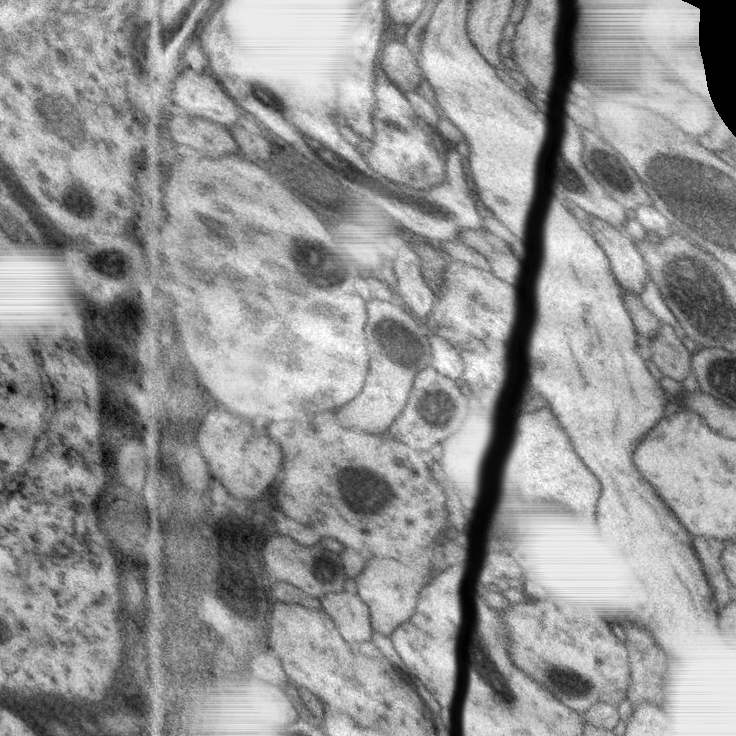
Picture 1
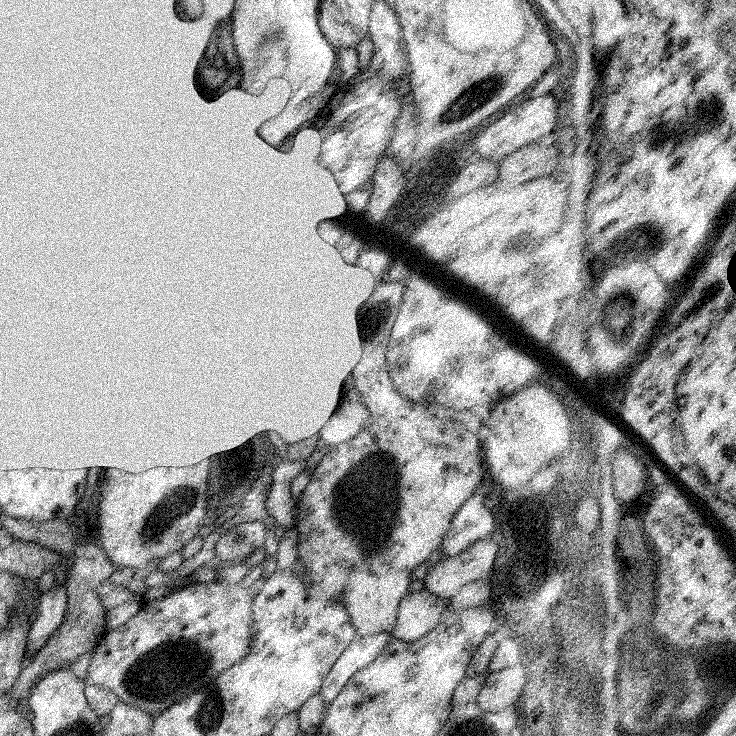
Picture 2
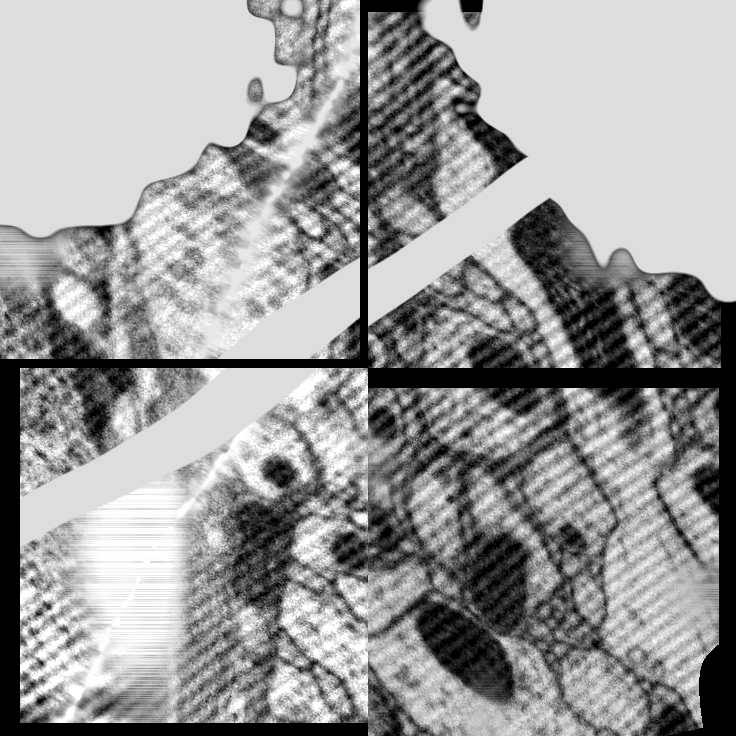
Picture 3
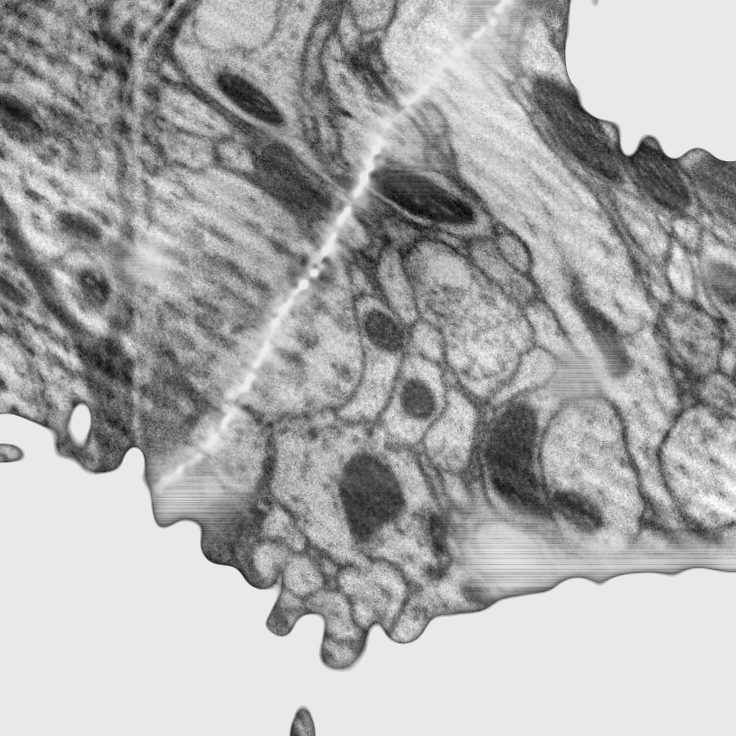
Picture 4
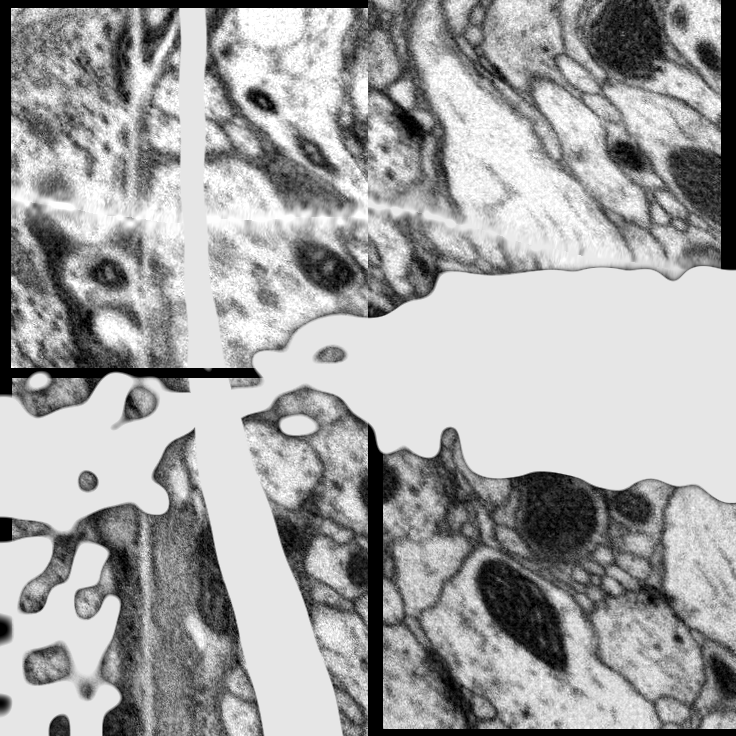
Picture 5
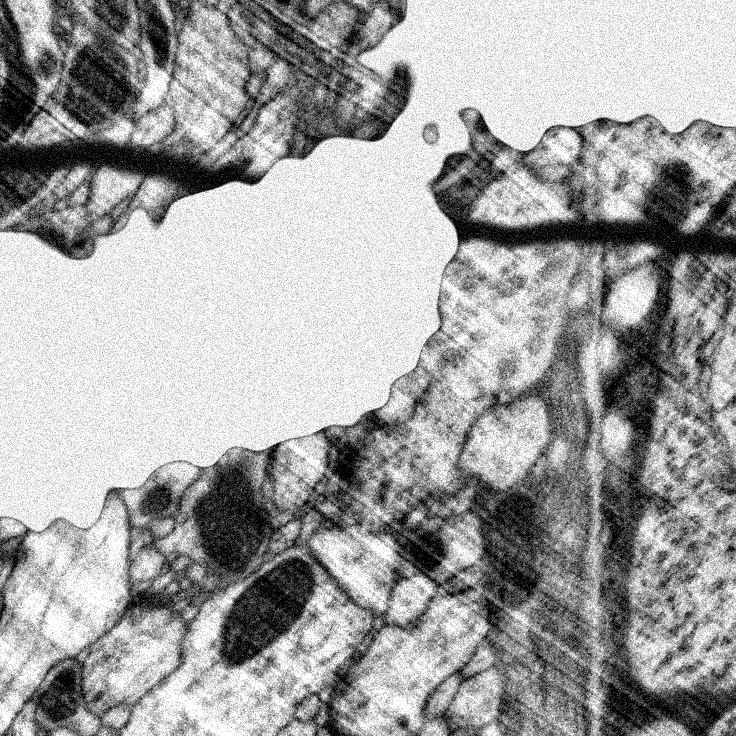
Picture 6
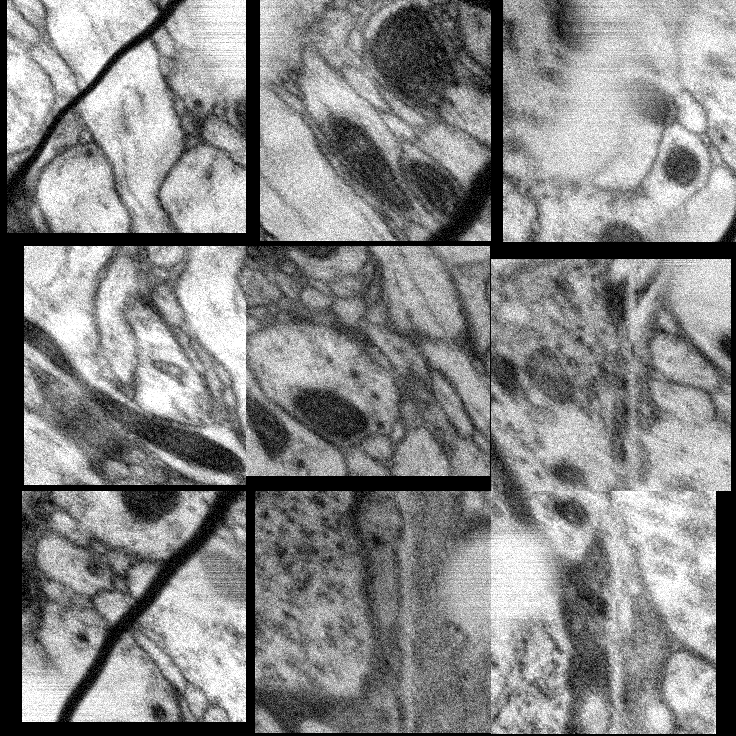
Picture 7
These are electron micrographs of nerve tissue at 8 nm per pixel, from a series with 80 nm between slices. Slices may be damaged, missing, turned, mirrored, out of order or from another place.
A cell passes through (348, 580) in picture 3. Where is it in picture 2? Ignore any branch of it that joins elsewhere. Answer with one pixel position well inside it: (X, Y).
(417, 613)

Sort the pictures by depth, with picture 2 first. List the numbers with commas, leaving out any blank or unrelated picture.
2, 4, 7, 1, 5, 6, 3

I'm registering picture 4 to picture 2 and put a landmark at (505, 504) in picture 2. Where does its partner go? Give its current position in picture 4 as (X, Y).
(247, 511)

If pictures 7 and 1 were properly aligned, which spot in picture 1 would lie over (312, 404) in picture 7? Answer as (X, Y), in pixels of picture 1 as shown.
(548, 672)

